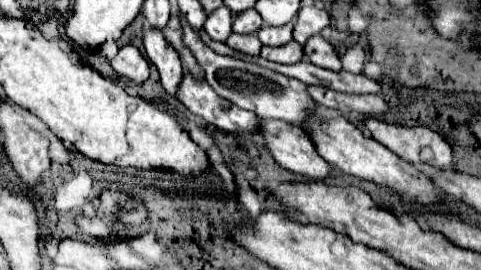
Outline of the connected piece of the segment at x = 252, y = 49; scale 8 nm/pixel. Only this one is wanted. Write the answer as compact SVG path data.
M231 34L229 40L227 40L227 46L237 50L237 52L243 52L243 54L249 54L249 56L259 56L261 52L261 46L259 44L259 38L257 36L241 36L241 34Z

